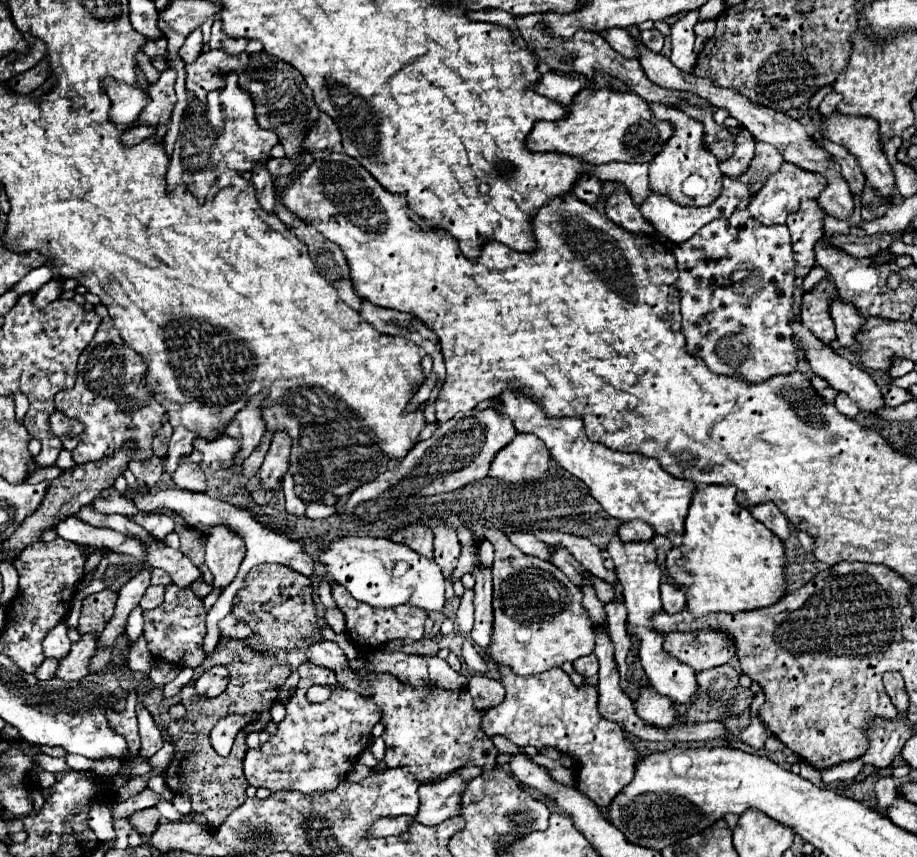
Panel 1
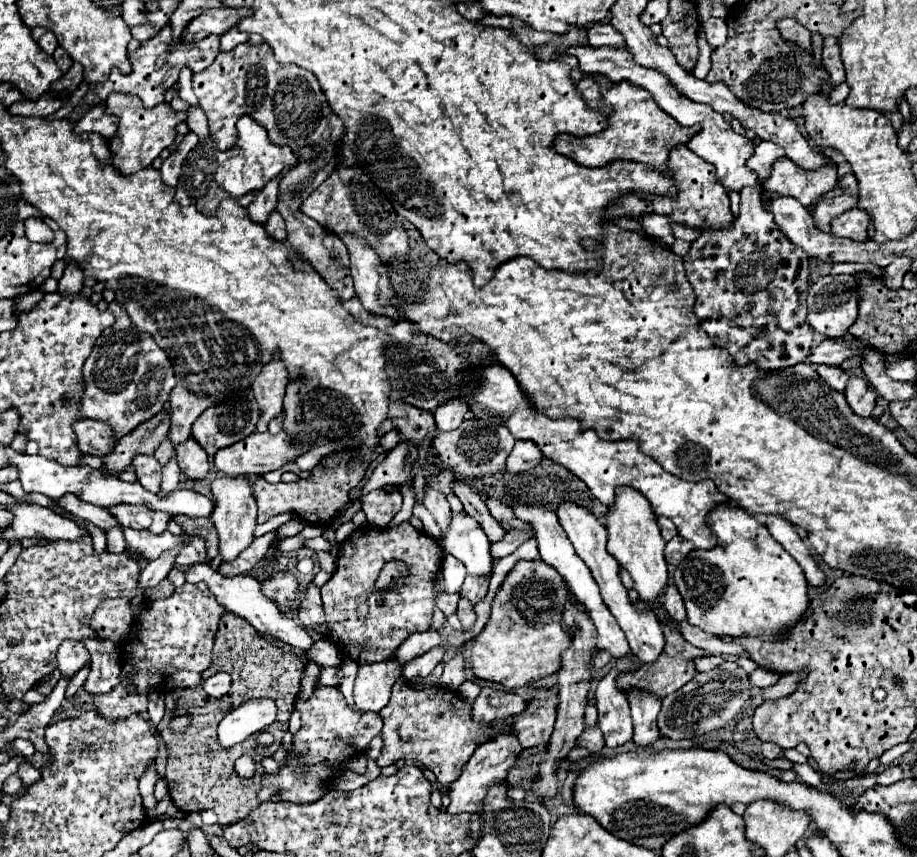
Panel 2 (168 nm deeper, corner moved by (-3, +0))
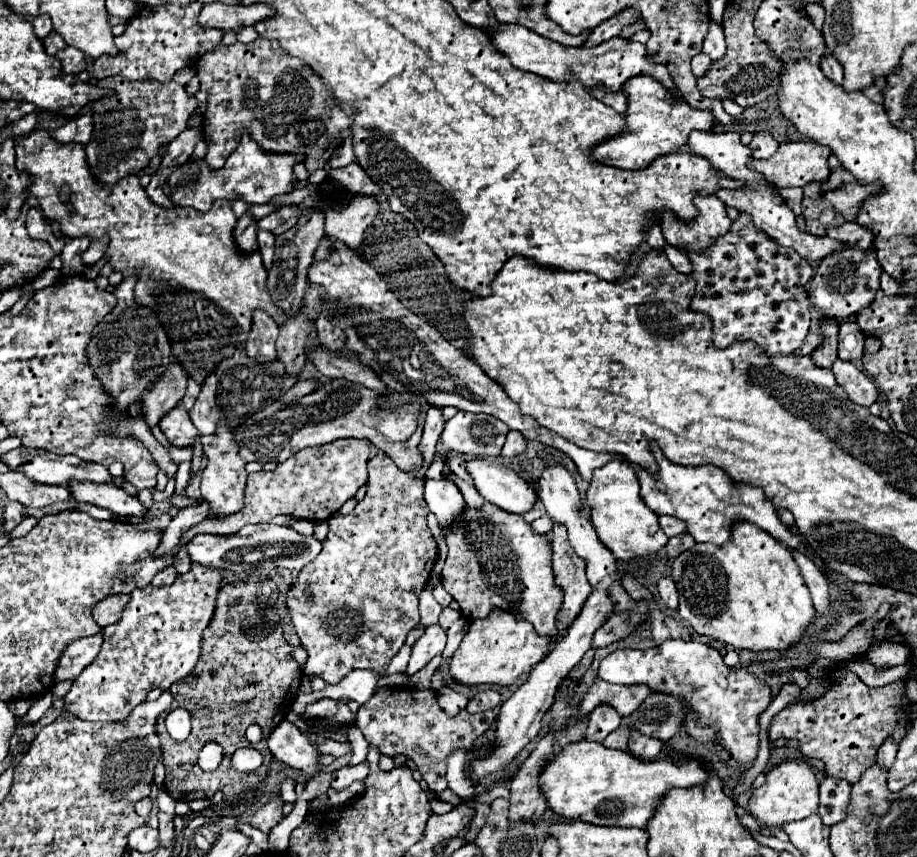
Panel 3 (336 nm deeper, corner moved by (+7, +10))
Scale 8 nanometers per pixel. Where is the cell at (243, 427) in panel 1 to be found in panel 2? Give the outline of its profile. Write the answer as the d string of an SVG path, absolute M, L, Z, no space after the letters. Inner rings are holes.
M275 352L273 360L263 366L263 372L253 382L255 400L263 412L263 416L257 424L257 432L267 432L269 420L281 412L287 384L289 384L287 368L285 368L283 360L279 360L279 352Z

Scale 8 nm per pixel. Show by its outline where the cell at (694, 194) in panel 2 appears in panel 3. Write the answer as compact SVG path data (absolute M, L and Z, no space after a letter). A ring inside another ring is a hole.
M697 194L693 198L693 204L699 214L689 222L683 222L669 210L661 214L665 240L673 246L679 246L681 250L703 250L709 246L709 242L713 242L713 238L717 238L717 234L725 234L731 226L725 204L717 196Z

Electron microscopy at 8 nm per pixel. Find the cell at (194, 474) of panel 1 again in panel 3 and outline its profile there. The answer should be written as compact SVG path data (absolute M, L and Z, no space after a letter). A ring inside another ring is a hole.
M175 406L169 414L165 414L159 422L159 428L167 436L169 444L175 448L193 448L199 436L197 428L193 428L189 412L183 406Z

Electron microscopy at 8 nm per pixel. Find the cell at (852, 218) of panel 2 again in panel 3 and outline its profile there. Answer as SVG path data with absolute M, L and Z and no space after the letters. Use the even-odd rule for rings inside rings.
M855 220L845 222L837 228L829 228L827 236L843 240L851 248L845 248L841 252L833 252L833 254L823 258L817 274L811 278L809 300L823 318L845 320L845 318L857 314L859 310L863 310L865 306L869 306L869 302L873 300L875 290L879 288L879 274L883 272L883 268L877 262L875 254L865 254L865 250L873 242L873 234L865 226L857 224Z

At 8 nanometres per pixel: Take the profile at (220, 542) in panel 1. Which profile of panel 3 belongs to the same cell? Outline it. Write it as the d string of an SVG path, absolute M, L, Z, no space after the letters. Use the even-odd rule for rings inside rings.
M221 426L221 430L213 436L201 436L201 446L203 446L203 454L209 458L201 474L201 498L209 504L215 518L225 518L233 512L239 512L243 508L247 470L245 470L245 462L237 454L233 432L227 426Z

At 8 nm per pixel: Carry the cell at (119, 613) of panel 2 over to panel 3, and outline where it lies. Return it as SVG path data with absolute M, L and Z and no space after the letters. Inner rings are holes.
M111 594L111 596L105 596L103 600L99 600L93 606L93 618L95 618L95 622L101 628L117 622L121 618L121 610L125 608L127 602L129 602L129 594Z

